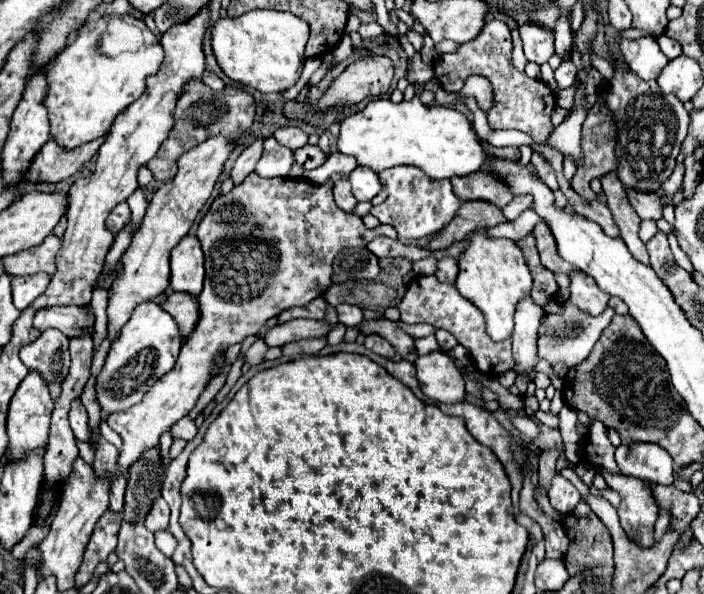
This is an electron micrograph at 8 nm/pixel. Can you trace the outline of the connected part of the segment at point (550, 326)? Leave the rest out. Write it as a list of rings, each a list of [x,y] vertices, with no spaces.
[[[563,301],[561,313],[547,313],[541,319],[541,329],[539,329],[539,339],[537,339],[537,357],[545,359],[551,367],[563,365],[563,375],[569,373],[571,369],[575,369],[589,357],[595,341],[599,339],[601,331],[611,323],[613,315],[615,315],[615,311],[611,307],[607,307],[601,315],[593,317],[589,313],[583,313],[569,301]]]

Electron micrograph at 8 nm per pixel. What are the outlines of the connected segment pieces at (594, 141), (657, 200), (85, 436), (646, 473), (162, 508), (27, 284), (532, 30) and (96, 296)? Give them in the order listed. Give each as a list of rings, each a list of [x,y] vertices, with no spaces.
[[[591,107],[581,133],[583,157],[571,179],[571,187],[583,199],[593,201],[597,197],[589,187],[593,177],[607,175],[615,169],[615,145],[617,129],[607,113],[607,107]]]
[[[629,193],[627,197],[641,219],[659,221],[663,217],[663,199],[659,193]]]
[[[75,399],[75,403],[71,405],[71,411],[69,411],[69,423],[71,423],[71,429],[75,433],[75,437],[79,441],[89,441],[91,439],[91,429],[87,425],[87,411],[81,403],[81,399]]]
[[[619,445],[615,451],[615,461],[621,475],[639,477],[661,485],[673,483],[673,461],[669,453],[657,445]]]
[[[157,497],[145,517],[145,527],[151,531],[151,533],[157,533],[159,529],[167,529],[169,527],[169,507],[165,503],[163,497]]]
[[[45,273],[39,275],[27,275],[27,277],[11,277],[11,285],[13,285],[13,305],[23,311],[25,307],[29,307],[49,285],[51,277]]]
[[[525,23],[525,25],[519,25],[519,33],[523,39],[523,49],[527,59],[537,65],[547,63],[555,51],[553,31],[541,23]]]
[[[95,289],[93,291],[93,299],[89,303],[89,307],[93,309],[95,313],[95,339],[93,339],[93,345],[97,347],[103,337],[107,335],[107,297],[109,297],[109,291],[105,289]]]

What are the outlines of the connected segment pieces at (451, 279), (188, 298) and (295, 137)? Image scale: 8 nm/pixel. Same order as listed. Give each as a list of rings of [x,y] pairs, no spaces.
[[[443,257],[443,259],[437,261],[435,277],[437,277],[439,281],[443,281],[443,283],[455,283],[457,273],[459,273],[457,259],[453,259],[453,257]]]
[[[173,291],[167,295],[167,299],[161,303],[161,307],[163,307],[163,311],[171,313],[171,317],[175,319],[175,323],[179,327],[181,343],[185,343],[199,321],[199,297]]]
[[[299,127],[277,129],[273,137],[277,139],[277,143],[281,143],[283,147],[287,147],[287,149],[291,149],[291,151],[293,151],[293,149],[299,149],[299,147],[303,147],[303,145],[307,145],[307,139],[309,139]]]

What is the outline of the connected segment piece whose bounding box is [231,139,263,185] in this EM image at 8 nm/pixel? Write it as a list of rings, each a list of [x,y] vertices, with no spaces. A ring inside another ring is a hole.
[[[257,139],[253,145],[249,145],[241,155],[239,159],[235,161],[235,167],[231,169],[231,179],[235,185],[239,185],[257,165],[259,157],[263,153],[263,139]]]

